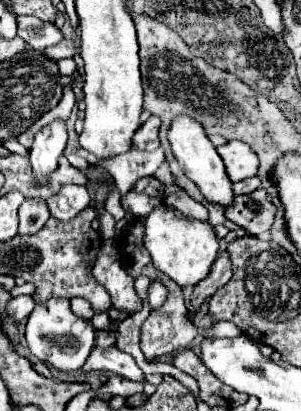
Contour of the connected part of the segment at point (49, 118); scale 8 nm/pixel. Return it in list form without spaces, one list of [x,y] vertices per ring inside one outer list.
[[[65,86],[61,102],[59,102],[53,110],[49,110],[47,114],[43,114],[43,118],[39,120],[41,128],[43,128],[43,126],[47,126],[47,124],[51,124],[51,122],[53,122],[53,120],[57,120],[57,118],[67,120],[67,118],[69,118],[69,114],[71,114],[71,110],[73,110],[73,106],[75,106],[75,94],[73,94],[73,88],[71,88],[71,86]]]

